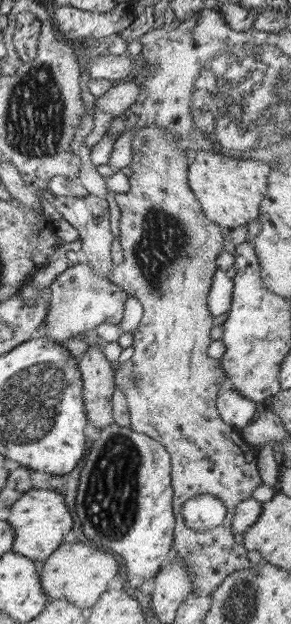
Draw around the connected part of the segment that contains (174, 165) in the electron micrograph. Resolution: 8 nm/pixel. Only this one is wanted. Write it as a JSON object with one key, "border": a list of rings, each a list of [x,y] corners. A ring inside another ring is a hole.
{"border":[[[155,126],[139,128],[132,138],[129,189],[114,196],[120,212],[118,241],[123,259],[108,272],[108,280],[125,291],[127,296],[137,298],[143,307],[143,314],[131,331],[133,354],[123,363],[122,370],[113,370],[113,380],[126,398],[131,430],[150,436],[169,455],[172,511],[175,517],[172,532],[175,557],[184,560],[187,576],[191,580],[191,593],[210,596],[229,574],[252,566],[242,542],[236,543],[234,540],[231,523],[236,504],[251,497],[261,480],[255,468],[255,458],[247,460],[241,448],[245,446],[241,431],[225,424],[215,406],[218,391],[226,382],[219,360],[208,356],[213,316],[208,311],[207,297],[212,276],[217,270],[217,255],[224,248],[225,232],[207,218],[197,197],[191,192],[186,177],[190,155],[179,147],[173,134],[167,130]],[[131,374],[139,377],[137,384],[131,384]],[[198,494],[211,494],[225,507],[221,524],[213,528],[210,534],[204,535],[204,531],[187,528],[181,514],[182,504]]]}

